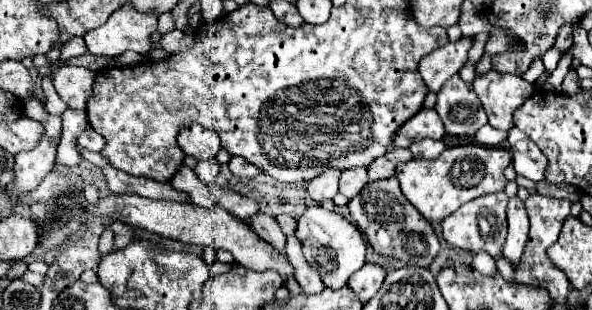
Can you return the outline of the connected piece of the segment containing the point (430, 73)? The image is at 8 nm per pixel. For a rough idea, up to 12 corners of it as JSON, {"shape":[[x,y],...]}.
{"shape":[[462,37],[420,61],[430,91],[468,61],[472,39]]}

